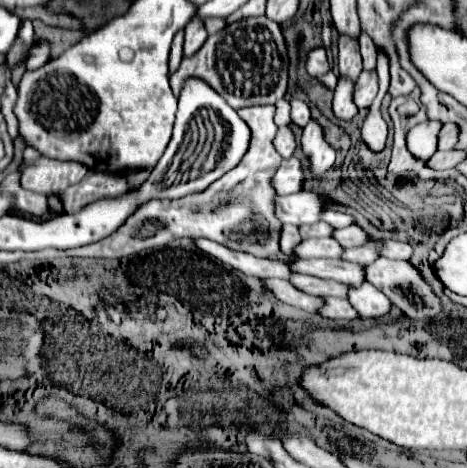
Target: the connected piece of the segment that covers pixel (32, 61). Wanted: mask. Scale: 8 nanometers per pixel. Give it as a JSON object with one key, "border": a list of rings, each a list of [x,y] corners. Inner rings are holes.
{"border":[[[37,39],[29,51],[31,51],[31,53],[29,53],[27,59],[25,59],[27,69],[39,69],[43,63],[49,61],[51,45],[49,45],[49,41],[45,41],[45,39]]]}

